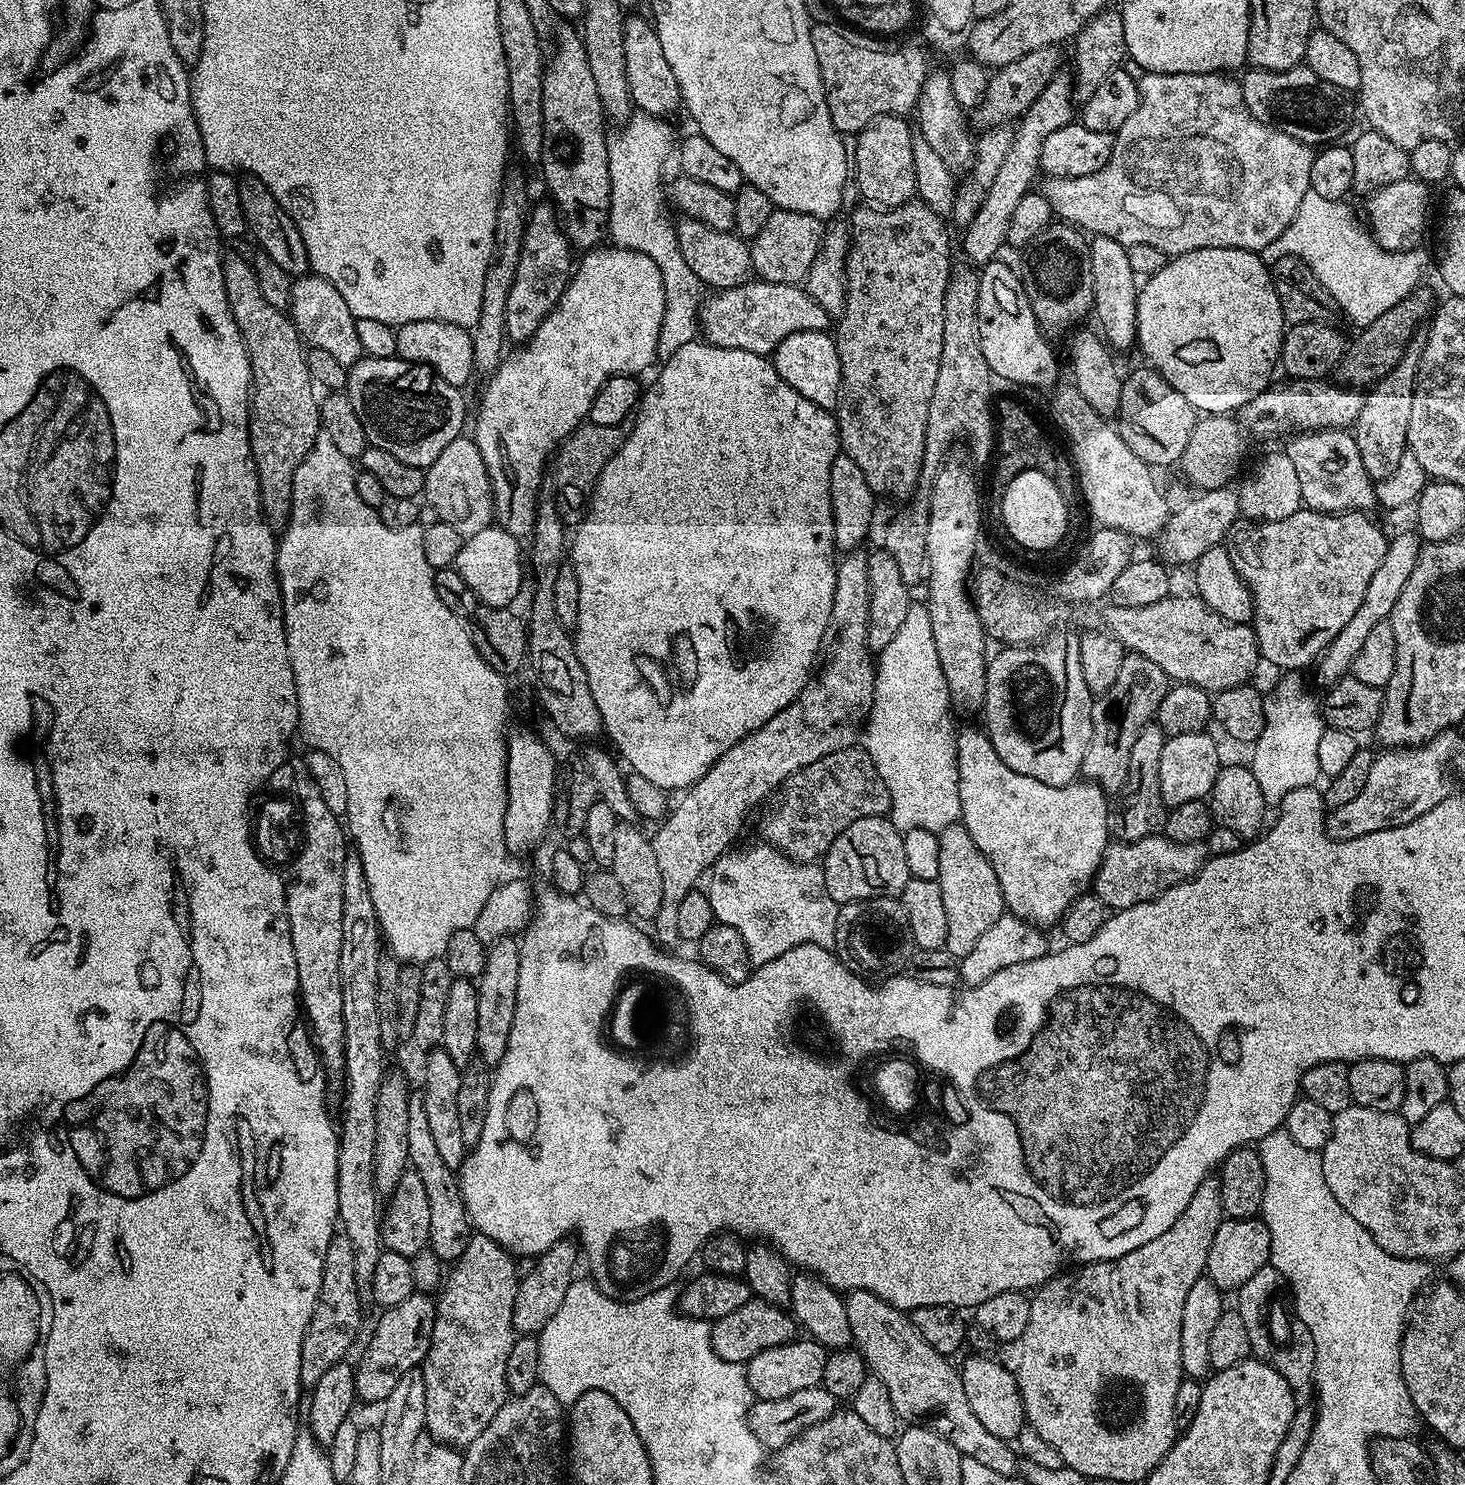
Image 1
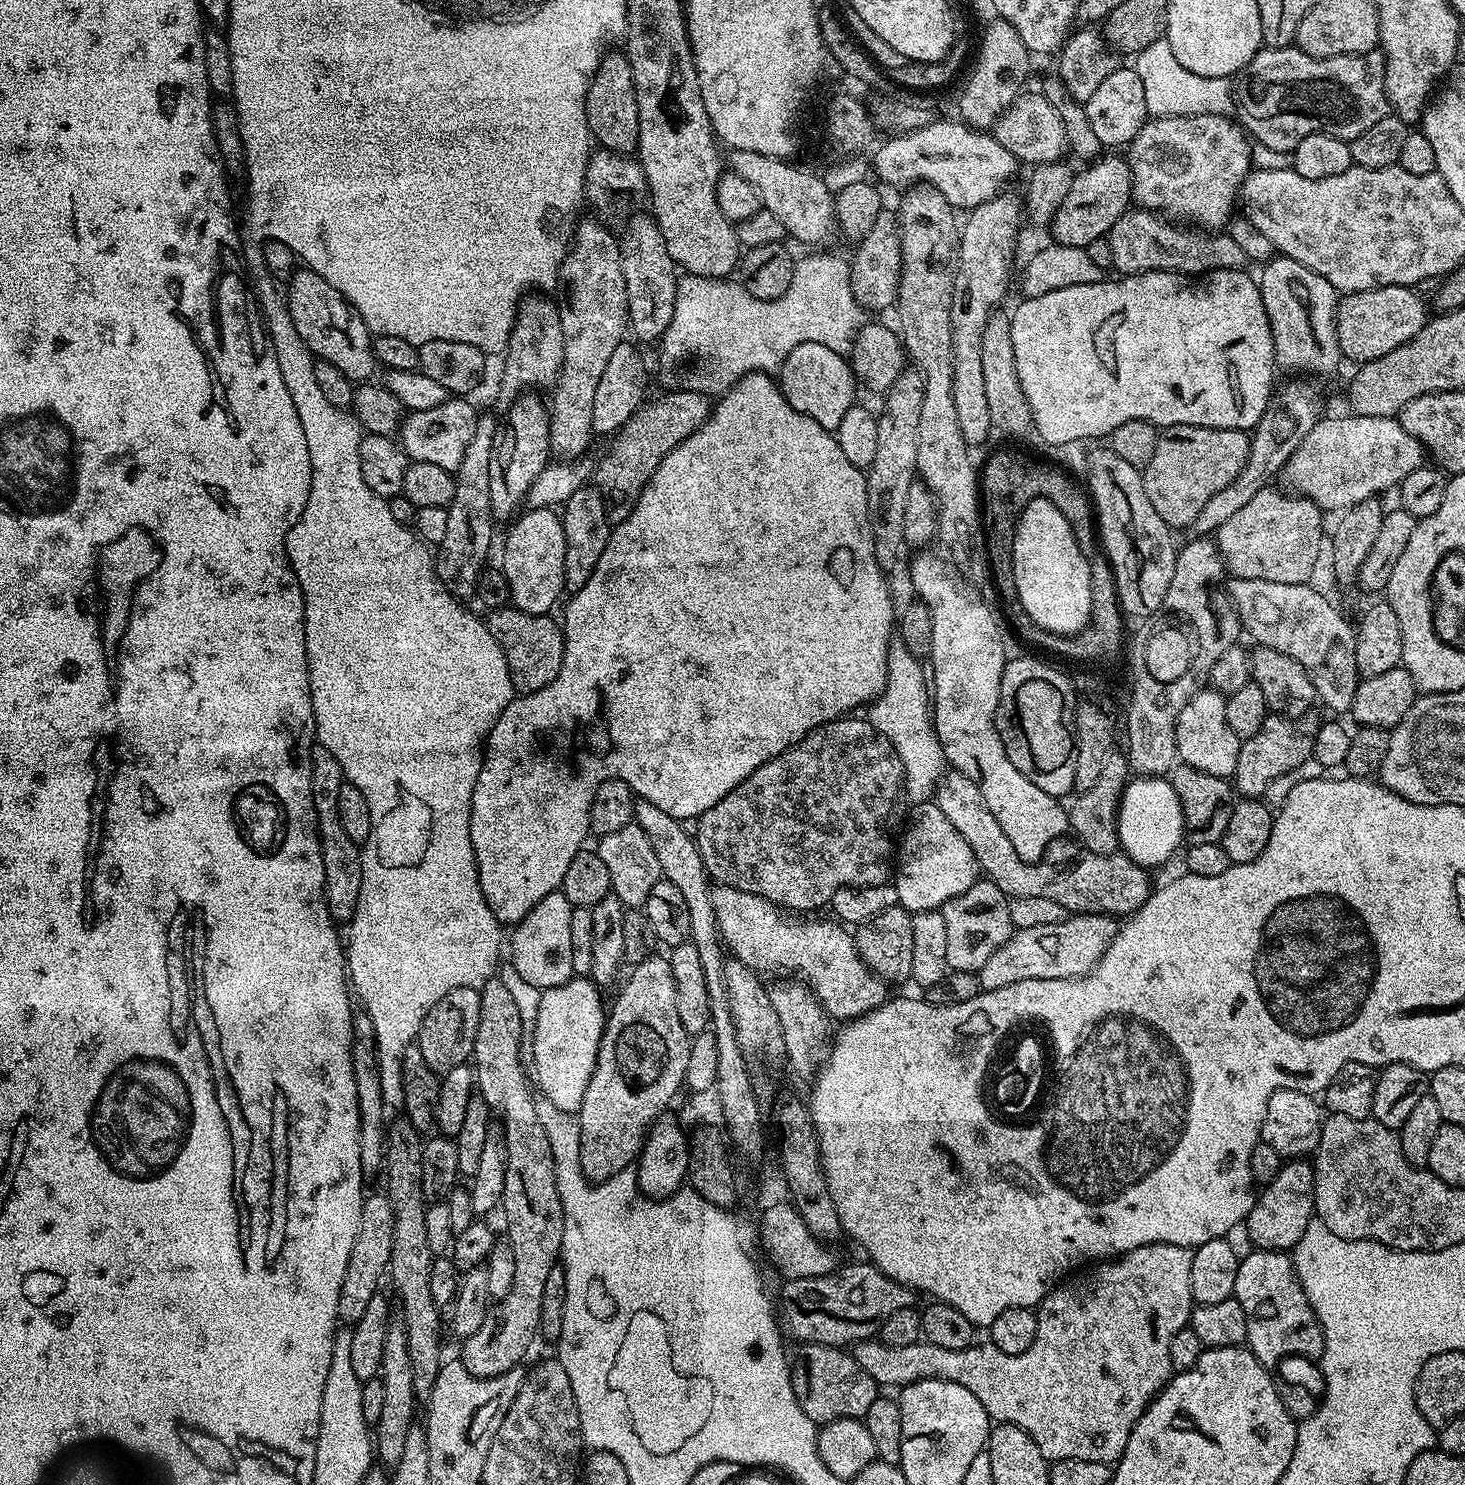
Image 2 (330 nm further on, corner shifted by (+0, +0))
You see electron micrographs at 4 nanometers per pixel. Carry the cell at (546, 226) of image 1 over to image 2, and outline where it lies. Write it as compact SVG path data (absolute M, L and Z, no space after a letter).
M524 394L511 401L508 417L496 429L490 458L490 506L496 522L511 521L521 511L528 491L553 455L548 425L550 408L536 396L539 395Z

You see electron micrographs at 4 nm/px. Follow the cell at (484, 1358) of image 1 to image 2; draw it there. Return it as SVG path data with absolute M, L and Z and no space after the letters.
M493 978L479 989L480 1013L478 1014L478 1034L474 1038L474 1050L471 1059L474 1061L474 1088L488 1104L493 1113L500 1115L502 1135L506 1146L506 1186L502 1201L502 1213L508 1219L508 1244L512 1247L512 1285L508 1293L497 1299L489 1307L488 1317L463 1341L462 1359L466 1370L478 1378L494 1378L506 1370L517 1367L520 1359L528 1352L532 1339L537 1339L542 1314L542 1286L550 1270L558 1267L560 1247L562 1246L562 1202L558 1198L558 1186L554 1182L554 1158L550 1154L550 1142L544 1133L540 1119L534 1114L534 1084L529 1073L519 1061L519 1039L522 1035L521 1015L513 995L506 990L500 979Z

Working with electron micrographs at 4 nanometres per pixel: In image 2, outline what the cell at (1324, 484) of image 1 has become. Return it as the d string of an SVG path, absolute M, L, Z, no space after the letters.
M1273 255L1261 268L1264 269L1258 275L1258 283L1274 338L1277 369L1288 372L1284 374L1307 374L1312 378L1330 375L1342 363L1336 333L1336 288L1322 274L1314 274L1314 270L1289 256Z

